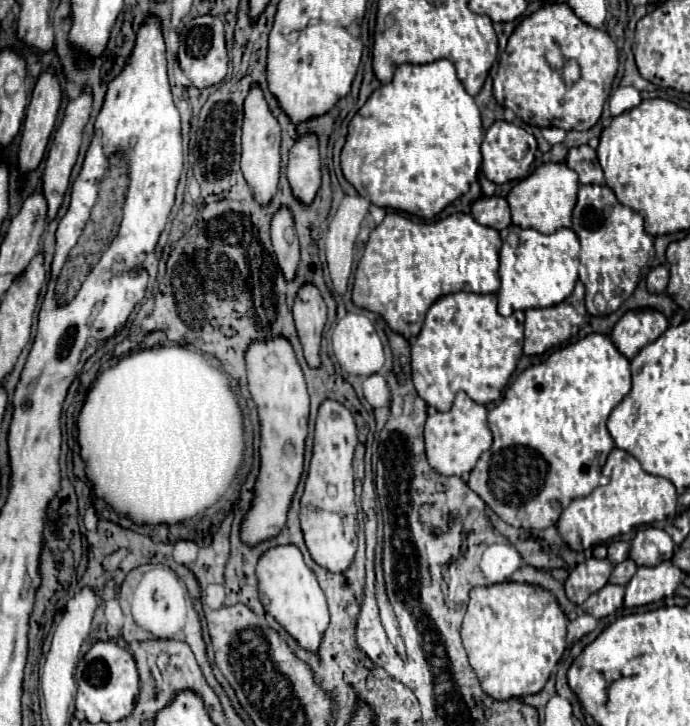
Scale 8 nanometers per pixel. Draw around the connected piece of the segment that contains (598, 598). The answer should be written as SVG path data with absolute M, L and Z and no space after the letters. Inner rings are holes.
M605 584L599 592L591 594L585 602L583 602L583 610L595 618L605 618L609 614L615 614L621 604L623 604L623 586L617 584Z

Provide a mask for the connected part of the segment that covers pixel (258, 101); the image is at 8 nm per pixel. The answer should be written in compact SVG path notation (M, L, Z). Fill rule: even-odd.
M259 86L251 88L245 98L245 120L243 120L243 154L241 154L241 170L243 176L253 190L253 198L257 204L267 206L277 194L279 184L279 144L281 144L281 128L279 122L267 108L263 98L263 90Z

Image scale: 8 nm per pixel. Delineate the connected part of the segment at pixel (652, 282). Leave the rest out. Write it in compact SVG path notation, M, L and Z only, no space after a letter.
M655 266L647 274L647 290L653 292L653 294L665 292L667 282L669 282L669 270L667 270L667 266Z

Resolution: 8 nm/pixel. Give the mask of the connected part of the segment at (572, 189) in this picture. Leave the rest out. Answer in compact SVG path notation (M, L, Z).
M543 164L531 176L517 182L507 194L511 206L513 224L521 228L533 228L541 234L553 234L559 228L571 226L571 212L577 202L577 174L565 164Z

